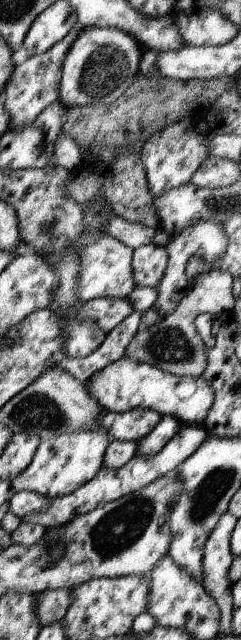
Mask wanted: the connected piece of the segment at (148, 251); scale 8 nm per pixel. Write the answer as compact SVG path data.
M151 242L135 248L132 255L134 280L140 287L156 287L168 264L166 248Z

